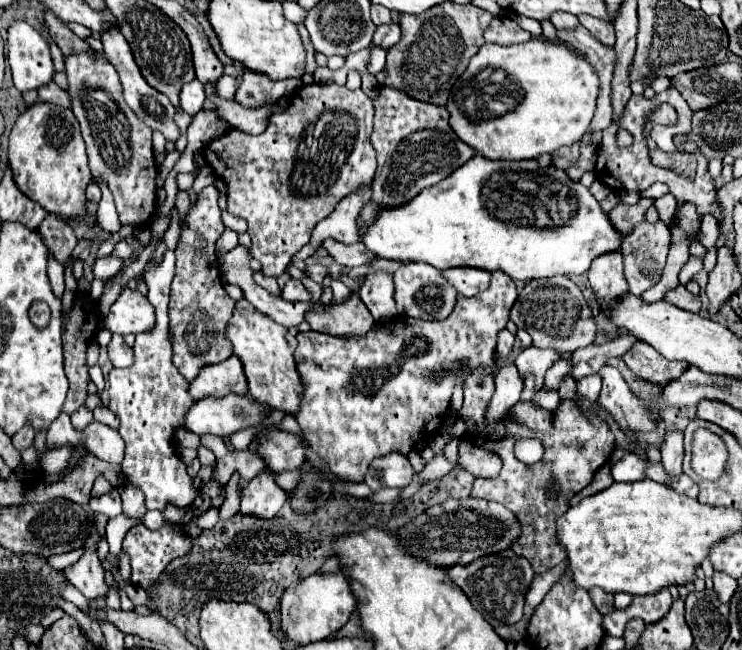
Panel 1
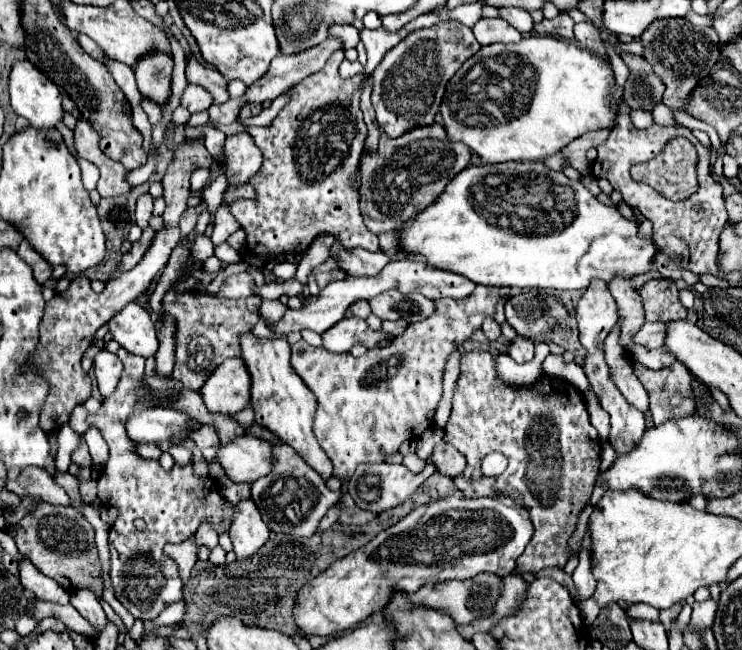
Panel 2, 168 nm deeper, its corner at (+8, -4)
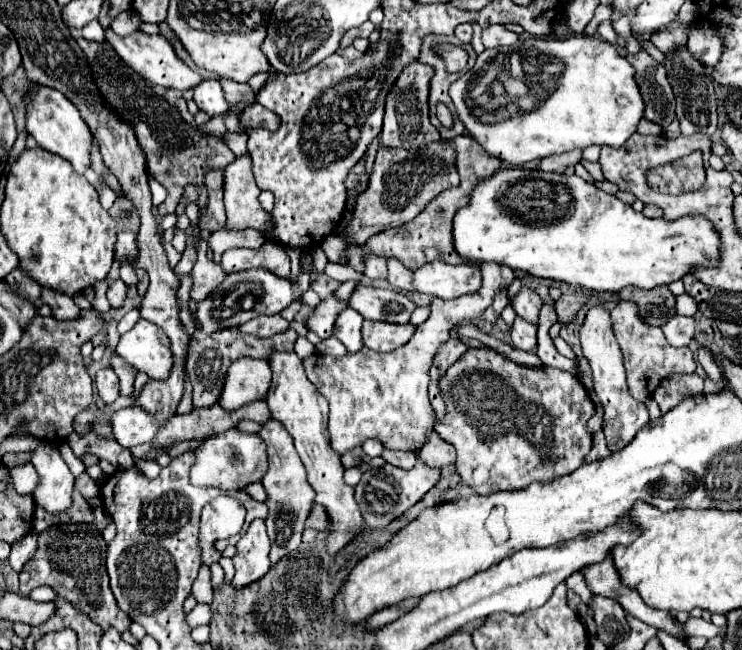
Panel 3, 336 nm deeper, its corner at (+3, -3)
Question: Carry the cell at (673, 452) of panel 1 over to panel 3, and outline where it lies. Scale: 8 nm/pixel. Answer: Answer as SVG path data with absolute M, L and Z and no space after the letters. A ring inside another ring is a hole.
M673 374L657 386L657 390L653 392L653 398L659 404L661 412L665 414L685 398L697 396L701 392L703 392L703 380L697 374Z

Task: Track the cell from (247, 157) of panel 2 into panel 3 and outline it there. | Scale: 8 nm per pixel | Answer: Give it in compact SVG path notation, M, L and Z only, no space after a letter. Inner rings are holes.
M241 154L237 156L227 168L225 168L225 212L227 212L227 224L225 224L225 230L245 230L245 228L255 228L255 230L265 230L265 236L267 232L271 230L271 214L267 214L259 202L257 202L257 196L259 196L259 186L255 184L255 178L253 178L253 160L249 158L249 154Z

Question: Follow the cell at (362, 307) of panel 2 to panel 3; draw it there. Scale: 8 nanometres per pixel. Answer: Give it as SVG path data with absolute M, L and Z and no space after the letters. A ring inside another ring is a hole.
M345 308L333 328L333 336L337 336L349 352L359 352L363 342L361 342L361 324L365 318L361 318L361 314L357 314L357 310L353 308Z

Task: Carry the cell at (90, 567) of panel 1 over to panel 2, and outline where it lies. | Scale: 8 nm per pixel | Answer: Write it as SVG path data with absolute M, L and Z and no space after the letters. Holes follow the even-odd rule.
M82 589L82 591L72 593L70 603L76 607L76 611L78 611L98 633L102 633L102 629L106 627L108 619L106 619L106 615L104 615L104 611L102 611L100 601L96 599L96 595L92 595L92 591Z

